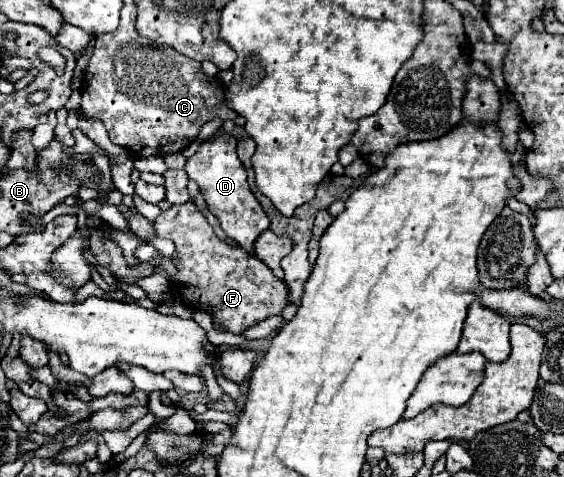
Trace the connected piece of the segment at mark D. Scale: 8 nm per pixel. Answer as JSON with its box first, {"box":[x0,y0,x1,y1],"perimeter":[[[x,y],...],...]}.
{"box":[185,128,269,252],"perimeter":[[[219,128],[211,138],[199,144],[197,152],[187,160],[185,172],[191,180],[199,184],[199,190],[209,210],[221,222],[225,234],[233,238],[243,250],[253,252],[253,242],[263,230],[269,228],[269,218],[247,184],[247,172],[235,154],[235,146],[237,146],[237,138],[225,132],[223,128]]]}

